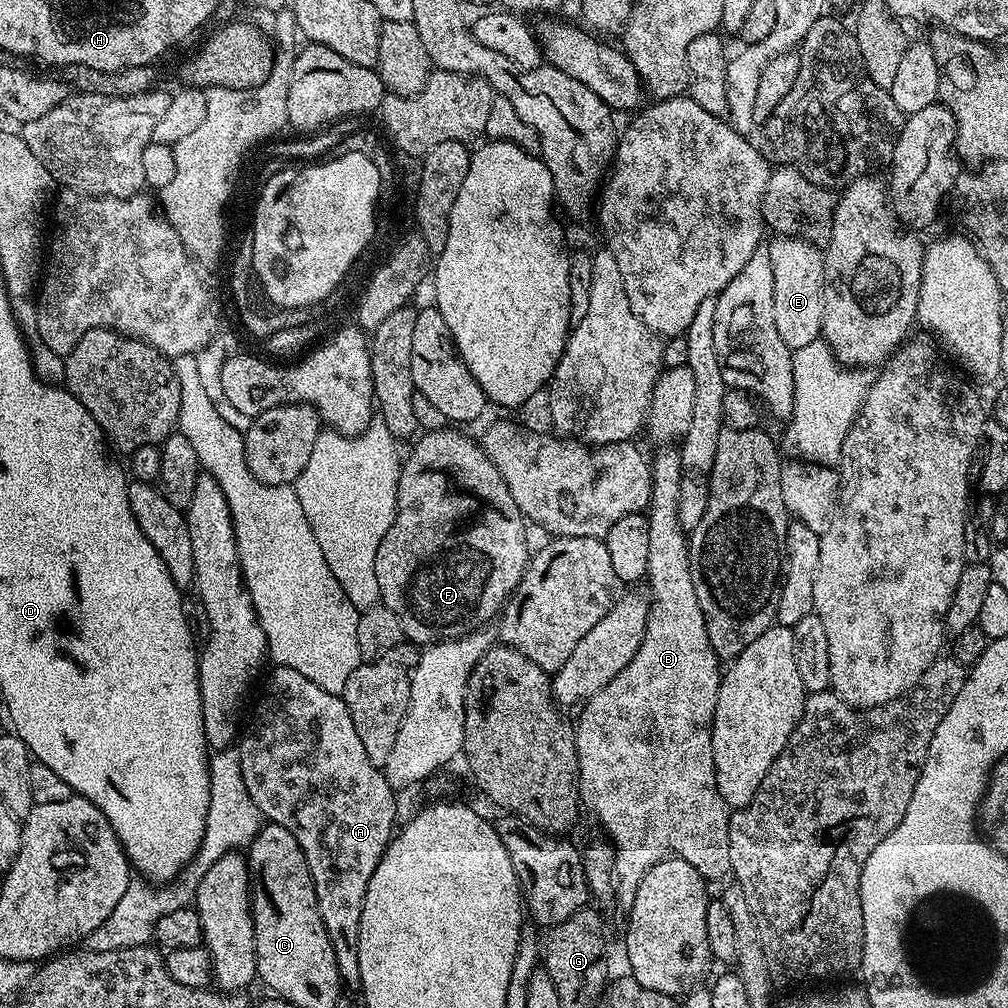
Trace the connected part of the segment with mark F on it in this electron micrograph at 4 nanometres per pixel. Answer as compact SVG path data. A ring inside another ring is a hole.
M449 426L437 432L424 432L415 441L417 444L413 446L412 453L406 456L400 470L396 495L396 517L390 530L386 530L386 538L382 538L382 546L378 546L378 554L374 558L374 574L378 574L380 599L390 610L394 610L394 614L398 614L398 622L402 622L405 637L417 646L437 644L440 640L453 640L470 634L476 628L485 627L503 609L508 597L515 592L520 579L524 577L524 571L528 569L530 559L528 532L524 529L526 521L520 515L518 502L514 502L514 494L510 494L510 486L506 486L498 466L494 466L494 462L490 462L490 458L479 443L475 439L471 440L464 432L467 431Z

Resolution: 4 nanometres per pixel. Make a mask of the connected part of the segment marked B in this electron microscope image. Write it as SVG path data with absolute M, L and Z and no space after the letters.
M664 446L655 457L651 457L652 465L652 501L648 503L646 515L650 526L650 551L648 553L647 587L650 589L650 603L648 605L648 625L646 634L642 638L642 646L638 646L638 654L630 658L625 668L606 685L599 688L594 695L588 697L586 703L579 709L580 721L575 721L576 749L578 750L578 770L580 771L580 799L583 807L588 808L600 819L602 827L608 831L607 839L614 849L614 900L621 904L624 910L634 906L634 894L638 894L638 886L642 878L658 862L663 860L678 859L690 862L698 874L702 874L705 881L720 880L732 871L730 862L730 830L728 818L730 809L725 804L722 794L718 794L718 782L714 770L714 754L712 753L712 719L714 718L714 706L718 702L718 690L722 675L722 664L716 651L710 646L706 634L706 622L702 614L702 606L698 606L698 594L694 594L694 578L690 578L690 562L688 561L688 536L684 527L678 522L678 498L682 486L682 478L686 475L686 469L680 457L679 447Z

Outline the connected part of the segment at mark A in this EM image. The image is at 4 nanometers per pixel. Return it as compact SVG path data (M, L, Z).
M279 666L271 670L273 672L264 684L264 693L256 704L252 729L238 740L242 782L246 782L246 790L257 813L269 824L286 826L286 830L298 838L298 846L302 846L302 854L314 882L322 926L326 926L330 946L334 946L334 960L338 962L341 981L345 985L356 986L360 982L358 934L362 906L370 878L374 870L378 870L378 862L397 827L397 793L386 782L383 771L370 762L362 741L358 739L358 730L354 730L354 718L350 718L343 695L335 696L330 694L330 690L322 690L322 686L310 682L310 678L298 674L298 670Z

